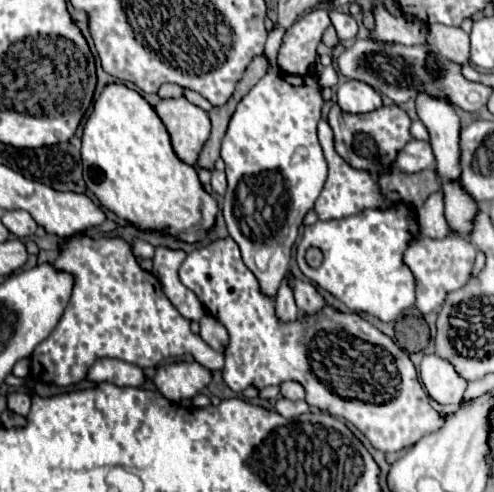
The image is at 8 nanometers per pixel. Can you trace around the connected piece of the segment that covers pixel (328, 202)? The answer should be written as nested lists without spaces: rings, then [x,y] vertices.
[[[326,116],[320,120],[318,124],[318,140],[320,146],[324,150],[324,158],[328,162],[328,180],[314,204],[314,212],[318,214],[320,220],[332,220],[332,218],[344,218],[344,216],[352,216],[358,214],[366,208],[388,208],[392,206],[390,200],[384,200],[384,194],[380,192],[380,186],[376,182],[376,178],[366,172],[366,170],[356,170],[352,166],[348,166],[334,150],[334,140],[332,140],[332,128],[326,120]]]

